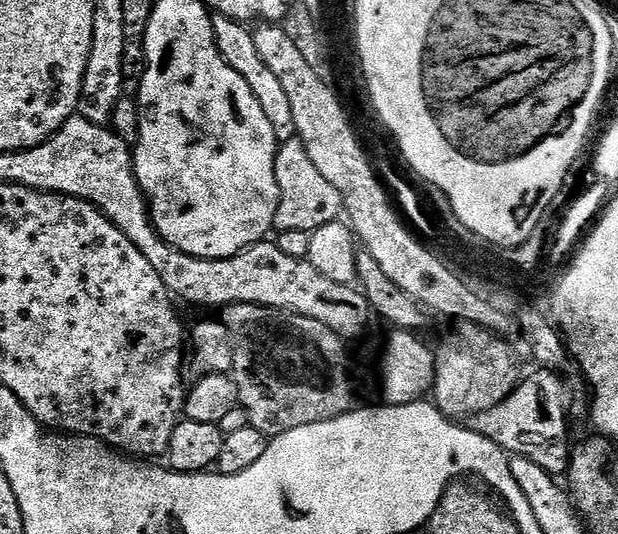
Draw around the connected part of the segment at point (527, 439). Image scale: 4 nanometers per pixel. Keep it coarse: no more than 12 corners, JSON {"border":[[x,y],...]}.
{"border":[[540,370],[469,426],[553,477],[571,466],[559,375]]}

